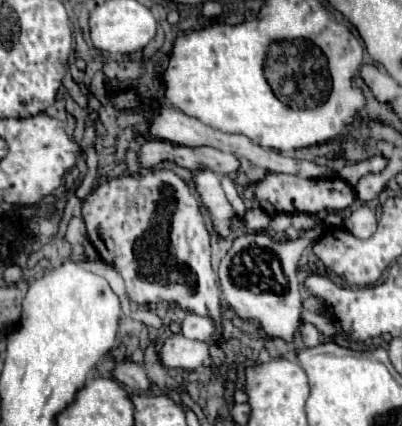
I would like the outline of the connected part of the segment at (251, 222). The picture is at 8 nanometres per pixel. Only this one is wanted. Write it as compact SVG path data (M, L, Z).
M249 208L247 210L247 216L245 216L245 226L247 229L254 232L263 232L269 228L269 222L271 218L261 210L261 208Z

